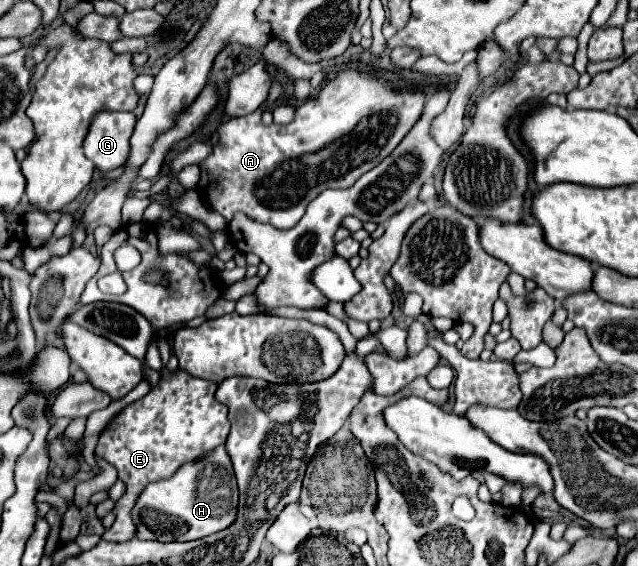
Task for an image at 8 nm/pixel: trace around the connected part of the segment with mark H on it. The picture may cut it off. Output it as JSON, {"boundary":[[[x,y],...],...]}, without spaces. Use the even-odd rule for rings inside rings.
{"boundary":[[[225,445],[207,453],[207,457],[185,463],[171,479],[147,485],[141,493],[133,517],[139,525],[139,539],[157,541],[193,541],[219,533],[235,523],[237,517],[237,481],[227,457]],[[207,467],[207,479],[205,479]]]}

